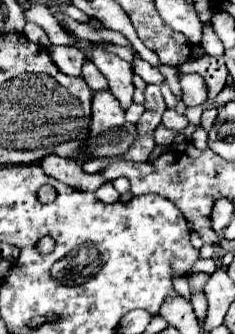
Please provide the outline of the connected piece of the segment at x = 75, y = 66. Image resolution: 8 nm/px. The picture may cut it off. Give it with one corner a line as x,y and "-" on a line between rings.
51,45
51,55
57,61
57,67
73,77
81,77
81,67
85,63
85,55
81,49
77,47
57,47

